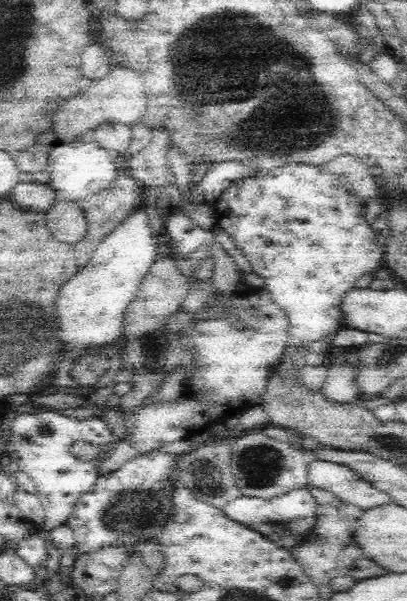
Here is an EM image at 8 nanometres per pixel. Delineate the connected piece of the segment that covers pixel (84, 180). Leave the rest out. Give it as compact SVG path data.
M90 136L84 139L79 138L78 140L73 140L71 143L66 144L57 142L48 157L48 171L50 180L47 185L56 191L56 199L76 202L80 199L88 198L93 194L105 191L119 174L107 150L105 151L105 148L93 141Z

